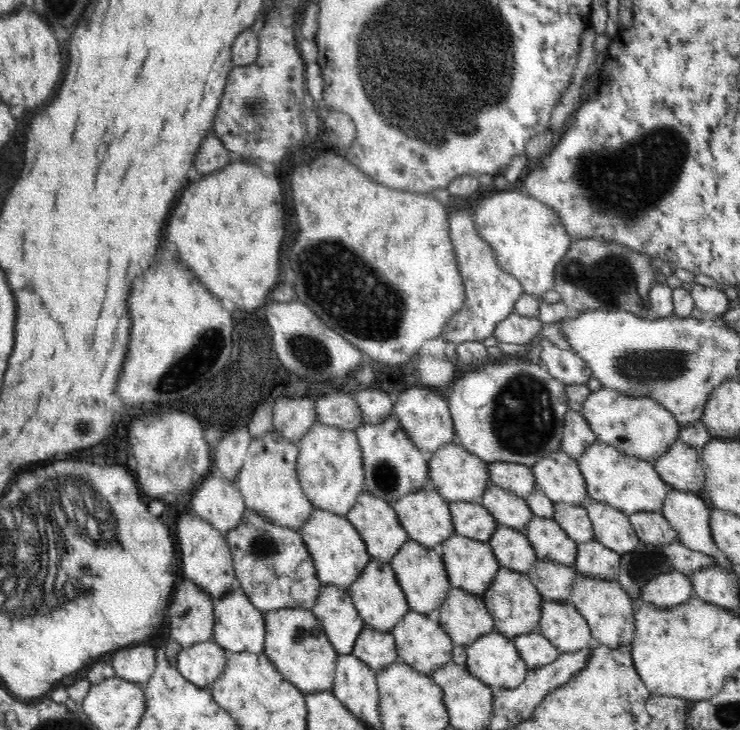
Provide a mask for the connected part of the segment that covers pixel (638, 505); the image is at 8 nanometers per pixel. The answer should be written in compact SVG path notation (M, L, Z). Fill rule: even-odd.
M598 441L587 446L577 461L587 484L589 499L604 502L626 515L638 512L662 513L670 486L660 478L652 461L637 459Z

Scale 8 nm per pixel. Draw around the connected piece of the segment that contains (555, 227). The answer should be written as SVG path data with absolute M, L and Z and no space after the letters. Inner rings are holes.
M522 190L496 193L475 206L473 214L476 231L492 247L497 265L517 278L525 293L541 298L554 288L556 265L572 241L558 214Z

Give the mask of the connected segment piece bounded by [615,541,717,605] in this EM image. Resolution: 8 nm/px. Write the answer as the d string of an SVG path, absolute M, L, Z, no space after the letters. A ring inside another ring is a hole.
M640 541L632 552L621 555L615 580L618 580L618 583L624 588L624 592L628 593L630 599L634 600L634 604L637 605L640 603L640 590L644 588L644 583L656 578L656 576L674 570L690 576L706 566L714 565L717 565L716 560L702 552L690 550L678 541L668 545L650 545Z

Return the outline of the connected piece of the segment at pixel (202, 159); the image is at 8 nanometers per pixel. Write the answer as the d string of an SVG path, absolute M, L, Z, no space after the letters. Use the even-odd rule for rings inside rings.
M213 129L208 130L194 158L193 168L196 176L208 175L224 169L234 158L223 142L215 135Z

